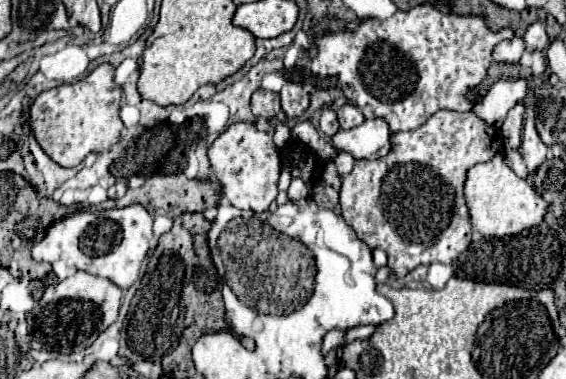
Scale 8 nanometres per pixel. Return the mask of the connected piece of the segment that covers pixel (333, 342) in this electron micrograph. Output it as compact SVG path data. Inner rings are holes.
M338 329L330 331L330 333L324 337L324 349L322 349L324 355L328 355L330 349L340 347L340 345L342 345L342 339L344 339L344 331L338 331Z

